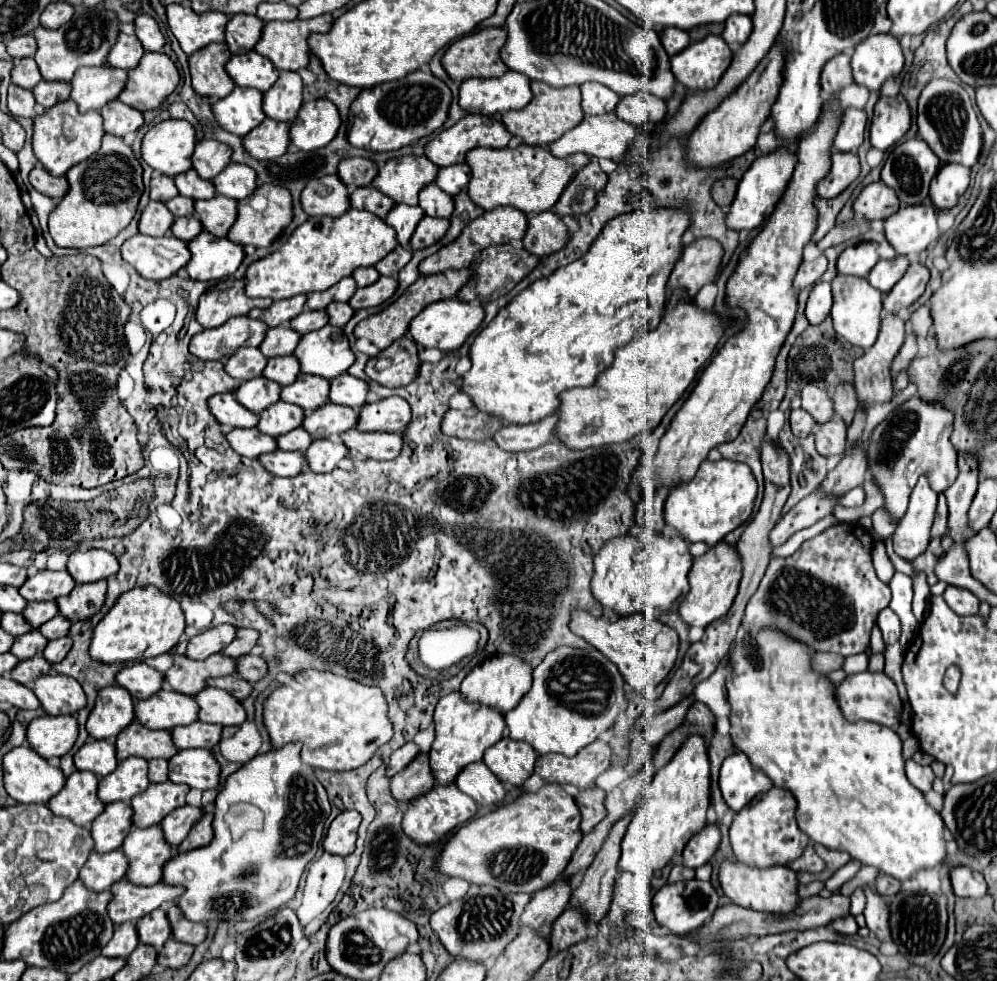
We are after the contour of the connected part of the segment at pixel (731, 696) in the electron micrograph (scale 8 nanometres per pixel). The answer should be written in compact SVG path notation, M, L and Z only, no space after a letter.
M757 634L757 638L743 636L731 652L731 664L733 664L733 672L725 680L727 700L731 704L731 740L743 754L747 754L751 758L751 762L755 766L759 766L759 770L769 774L769 778L773 780L775 786L781 786L795 796L797 824L799 824L799 830L809 836L809 840L813 840L815 844L823 844L829 850L849 852L851 858L859 860L863 866L873 866L879 872L889 874L901 882L907 878L913 878L919 870L937 868L945 862L945 856L947 856L945 824L943 824L939 812L927 804L923 792L909 784L905 770L903 770L905 758L903 758L903 750L901 750L903 742L901 742L899 734L891 728L885 728L885 726L873 724L873 722L855 722L855 724L847 722L833 698L835 686L823 674L813 674L813 670L809 670L809 650L805 650L805 646L797 646L797 642L789 642L789 638L781 638L781 634Z

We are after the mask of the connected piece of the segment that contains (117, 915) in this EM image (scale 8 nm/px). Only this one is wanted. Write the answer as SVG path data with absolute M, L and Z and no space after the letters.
M119 880L111 886L111 902L107 906L107 914L113 924L137 922L141 916L153 912L165 902L177 900L183 894L183 886L169 886L165 882L157 882L153 886L135 886L127 880Z

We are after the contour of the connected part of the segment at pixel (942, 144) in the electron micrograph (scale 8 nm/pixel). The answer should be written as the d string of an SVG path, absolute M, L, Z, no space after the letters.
M935 80L925 86L919 98L917 126L919 136L929 144L941 162L959 162L967 168L977 162L981 152L981 126L967 92L957 82Z

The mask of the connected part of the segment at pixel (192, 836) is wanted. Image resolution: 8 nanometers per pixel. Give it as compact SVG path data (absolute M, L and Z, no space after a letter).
M203 812L201 820L195 822L195 826L191 828L189 836L181 842L179 850L185 852L185 850L191 850L191 848L199 848L199 846L205 846L211 838L213 838L213 830L211 830L211 820L213 820L213 814L211 812Z

